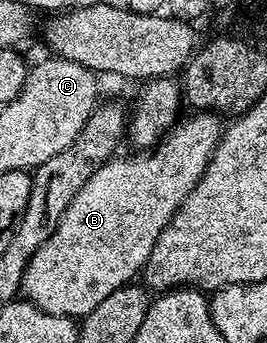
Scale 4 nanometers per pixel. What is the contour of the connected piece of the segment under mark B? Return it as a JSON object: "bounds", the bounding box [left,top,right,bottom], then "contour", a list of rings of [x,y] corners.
{"bounds":[20,112,223,320],"contour":[[[197,112],[192,116],[194,118],[189,118],[186,122],[185,119],[178,121],[177,125],[148,152],[137,152],[134,158],[121,158],[122,156],[117,156],[108,162],[104,162],[93,173],[91,180],[87,180],[87,184],[83,184],[83,188],[79,188],[79,192],[75,192],[75,200],[71,200],[71,204],[67,204],[67,208],[63,212],[63,216],[59,220],[55,232],[51,232],[51,236],[47,236],[47,240],[37,249],[35,256],[31,256],[31,260],[23,272],[20,293],[23,295],[24,301],[30,302],[32,306],[39,307],[43,312],[51,312],[55,316],[80,320],[86,314],[90,314],[101,301],[107,300],[107,296],[111,296],[111,292],[115,292],[120,286],[130,285],[136,279],[133,277],[136,274],[138,277],[144,271],[145,262],[151,256],[151,248],[155,248],[155,244],[159,240],[163,228],[171,220],[171,216],[183,204],[183,200],[187,200],[187,196],[195,188],[195,184],[199,184],[199,180],[203,176],[203,172],[215,152],[217,141],[219,141],[223,133],[223,122],[220,122],[222,119],[216,113]]]}

